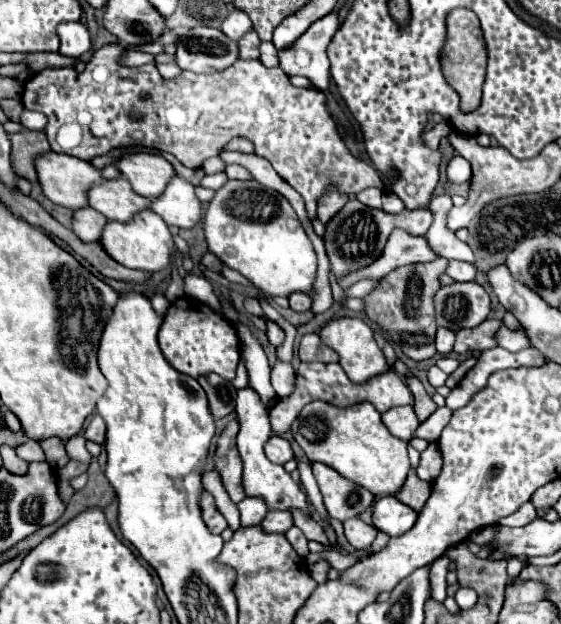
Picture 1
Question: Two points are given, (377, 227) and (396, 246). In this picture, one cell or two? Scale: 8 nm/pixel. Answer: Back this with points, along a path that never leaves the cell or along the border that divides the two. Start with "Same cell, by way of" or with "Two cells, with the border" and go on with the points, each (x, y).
Two cells, with the border (348, 275), (374, 263), (374, 260), (377, 260), (378, 256), (382, 255), (386, 242), (395, 229), (405, 230), (412, 236), (425, 237)

